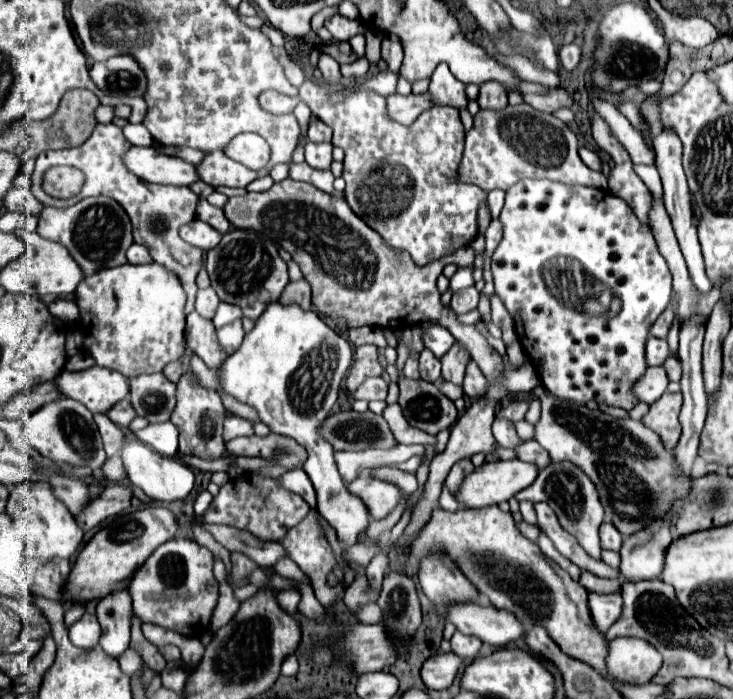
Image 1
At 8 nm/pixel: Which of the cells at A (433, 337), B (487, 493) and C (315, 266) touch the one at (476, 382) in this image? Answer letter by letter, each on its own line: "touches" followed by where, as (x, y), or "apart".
A: apart
B: apart
C: touches (479, 368)

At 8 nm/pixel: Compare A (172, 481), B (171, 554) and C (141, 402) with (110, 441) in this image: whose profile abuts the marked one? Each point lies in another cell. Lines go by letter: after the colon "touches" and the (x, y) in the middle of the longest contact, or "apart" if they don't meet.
A: touches (122, 444)
B: apart
C: apart

